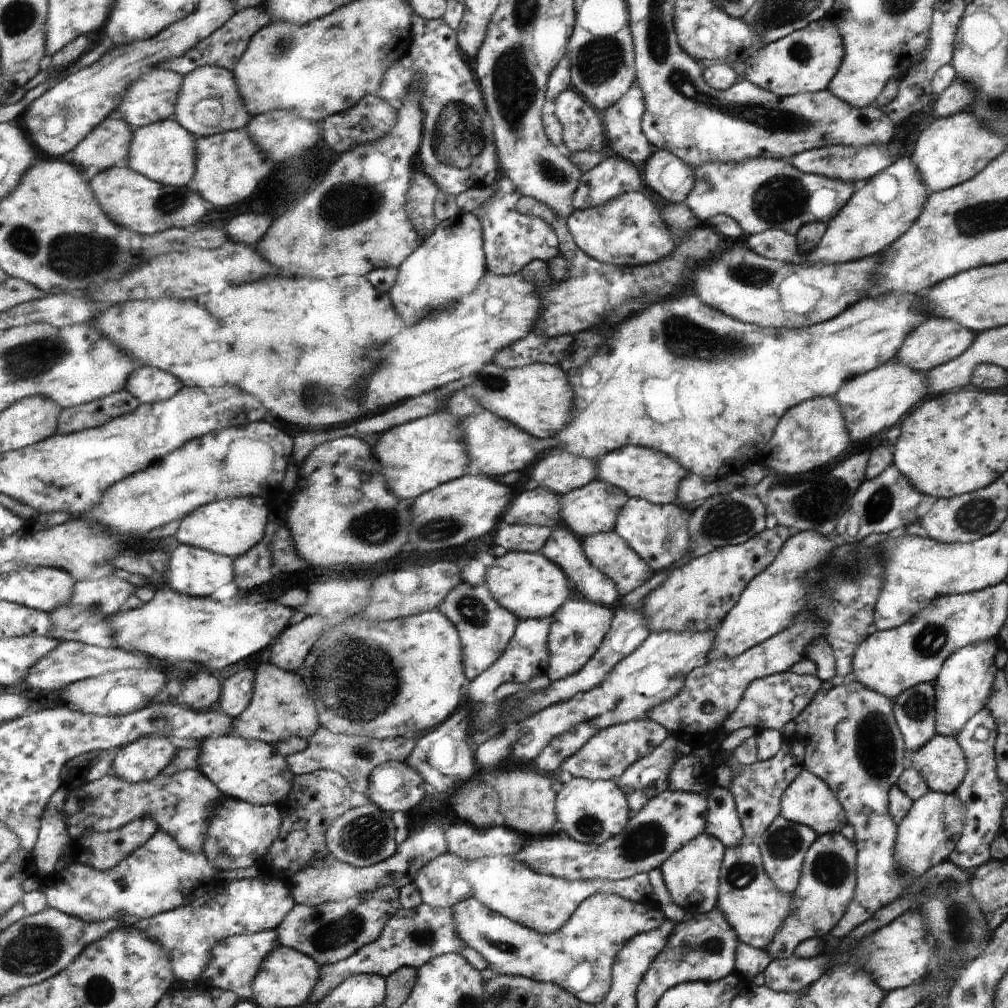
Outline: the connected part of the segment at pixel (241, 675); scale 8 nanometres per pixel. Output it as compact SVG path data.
M248 669L235 673L223 684L221 708L232 718L237 719L242 716L242 711L249 706L250 700L253 698L255 687L255 671Z

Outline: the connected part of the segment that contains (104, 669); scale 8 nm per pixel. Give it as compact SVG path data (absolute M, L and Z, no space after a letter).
M62 641L60 648L56 648L50 656L46 656L42 662L38 662L32 668L30 676L26 678L26 683L29 686L34 686L34 688L42 688L42 690L63 690L68 688L70 684L86 680L90 677L104 676L109 672L128 669L150 670L149 657L150 655L135 651L128 652L120 647L106 648L80 641Z

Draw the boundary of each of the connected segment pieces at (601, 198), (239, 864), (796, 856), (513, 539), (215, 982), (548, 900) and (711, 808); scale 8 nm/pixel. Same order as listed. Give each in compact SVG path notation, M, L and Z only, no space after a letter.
M609 152L600 164L581 176L580 186L573 195L573 208L586 210L586 208L592 208L592 206L602 206L602 204L606 204L606 202L610 202L610 200L614 200L614 198L618 198L626 192L641 191L643 183L642 171L634 166L634 163Z
M228 797L218 808L208 830L208 844L204 851L218 870L236 870L263 865L266 852L281 835L281 813L277 805L254 805Z
M778 815L773 823L770 824L769 830L756 841L761 849L761 856L766 856L766 872L778 880L780 892L792 896L800 880L801 870L804 866L805 854L812 843L819 837L817 832L809 826L786 820L782 815Z
M506 524L494 533L495 543L507 551L538 553L553 530L534 525Z
M277 929L232 936L232 938L228 938L228 940L220 942L220 944L214 948L212 960L210 960L210 964L206 966L206 970L204 970L204 974L202 974L200 980L208 983L211 987L236 992L242 1001L250 1001L253 999L252 988L254 976L257 976L262 960L265 960L266 956L276 950L280 945Z
M449 850L422 867L413 883L420 892L422 902L430 907L450 908L462 900L476 898L489 910L542 934L558 932L569 922L581 903L594 894L618 894L635 903L646 902L653 897L649 873L638 873L626 879L613 881L600 879L569 881L540 874L523 862L512 860L510 856L464 860L450 854Z
M713 784L708 796L708 823L705 832L721 840L725 848L743 844L745 836L733 794L728 789Z

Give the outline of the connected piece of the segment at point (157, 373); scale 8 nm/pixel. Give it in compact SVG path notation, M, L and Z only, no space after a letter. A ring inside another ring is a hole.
M143 366L130 376L127 389L142 404L158 404L173 399L184 387L186 384L172 372L158 366Z

